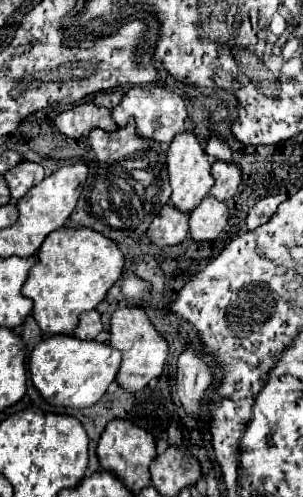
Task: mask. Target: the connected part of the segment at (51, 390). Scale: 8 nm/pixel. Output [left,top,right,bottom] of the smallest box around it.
[28,335,122,409]

